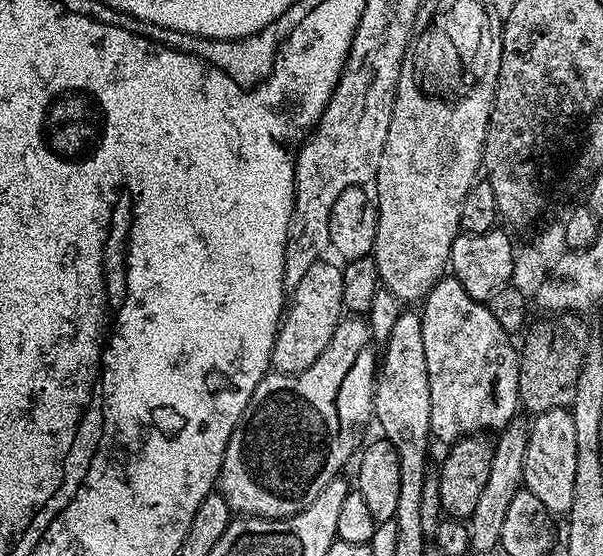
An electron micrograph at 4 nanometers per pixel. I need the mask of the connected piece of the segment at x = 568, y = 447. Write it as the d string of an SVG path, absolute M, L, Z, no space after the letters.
M569 408L553 409L537 414L533 421L534 426L531 424L528 429L530 438L526 444L526 454L524 455L522 480L525 488L530 489L532 495L536 495L536 499L540 499L540 503L544 503L544 507L551 515L569 514L572 507L572 483L576 483L576 430L572 423L572 415Z

